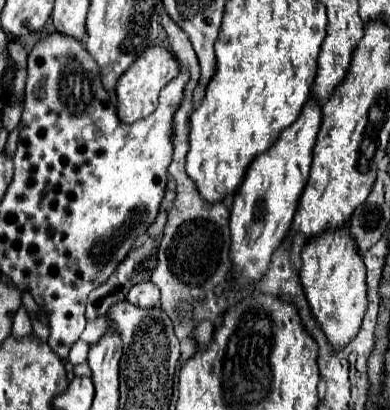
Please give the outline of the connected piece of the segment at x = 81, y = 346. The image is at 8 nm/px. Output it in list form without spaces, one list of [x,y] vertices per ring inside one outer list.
[[[81,339],[75,341],[73,347],[71,347],[71,351],[69,351],[69,363],[71,365],[83,363],[87,359],[87,351],[89,351],[89,345],[85,341],[81,341]]]

